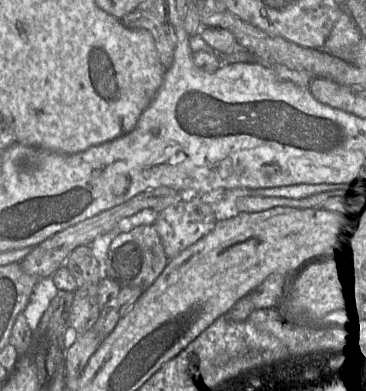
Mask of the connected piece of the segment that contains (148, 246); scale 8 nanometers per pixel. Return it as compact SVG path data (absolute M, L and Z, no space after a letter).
M143 225L128 233L119 234L112 241L103 267L103 277L114 280L122 288L136 286L146 290L164 271L169 261L155 227Z

